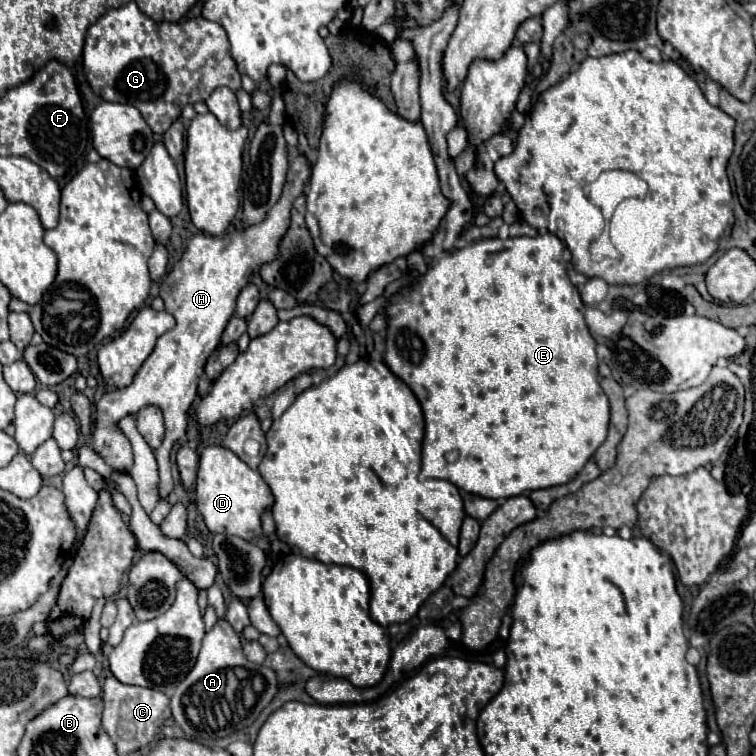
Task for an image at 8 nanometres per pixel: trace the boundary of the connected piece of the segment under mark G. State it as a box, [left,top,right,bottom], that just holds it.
[82,1,252,135]

